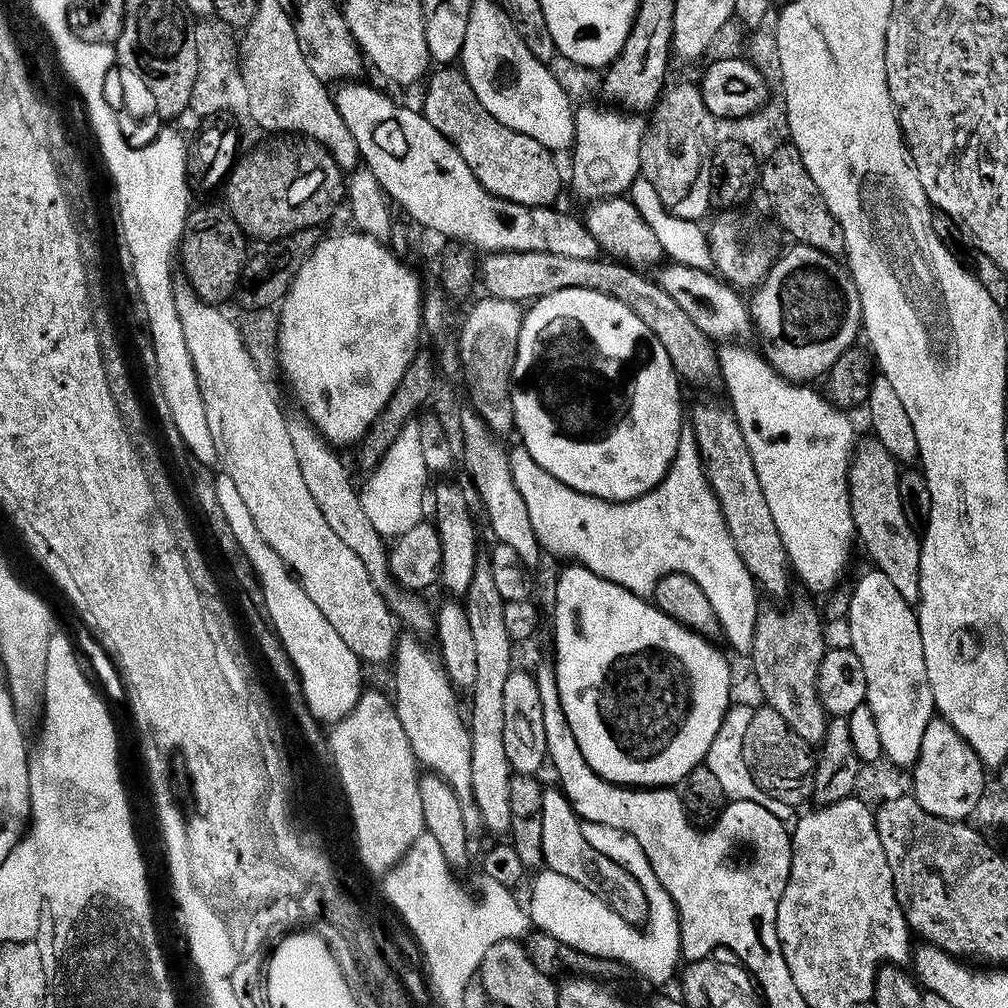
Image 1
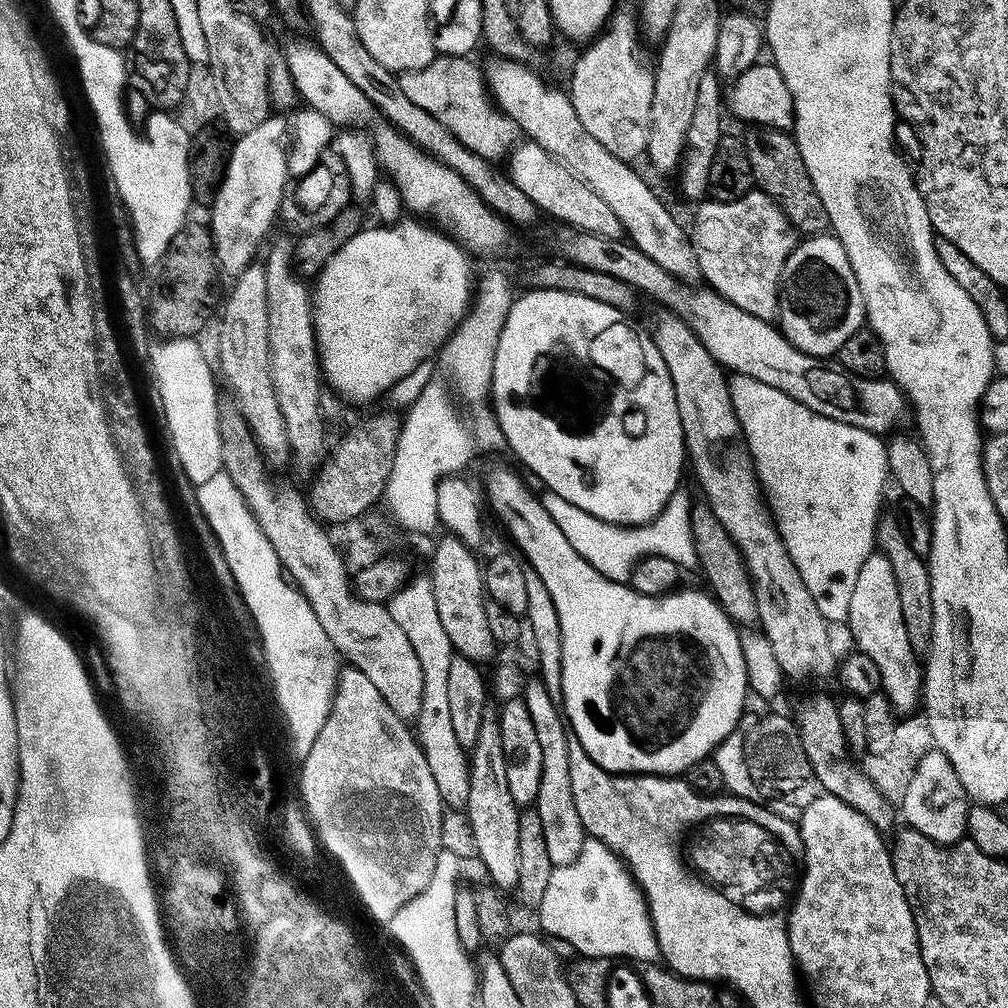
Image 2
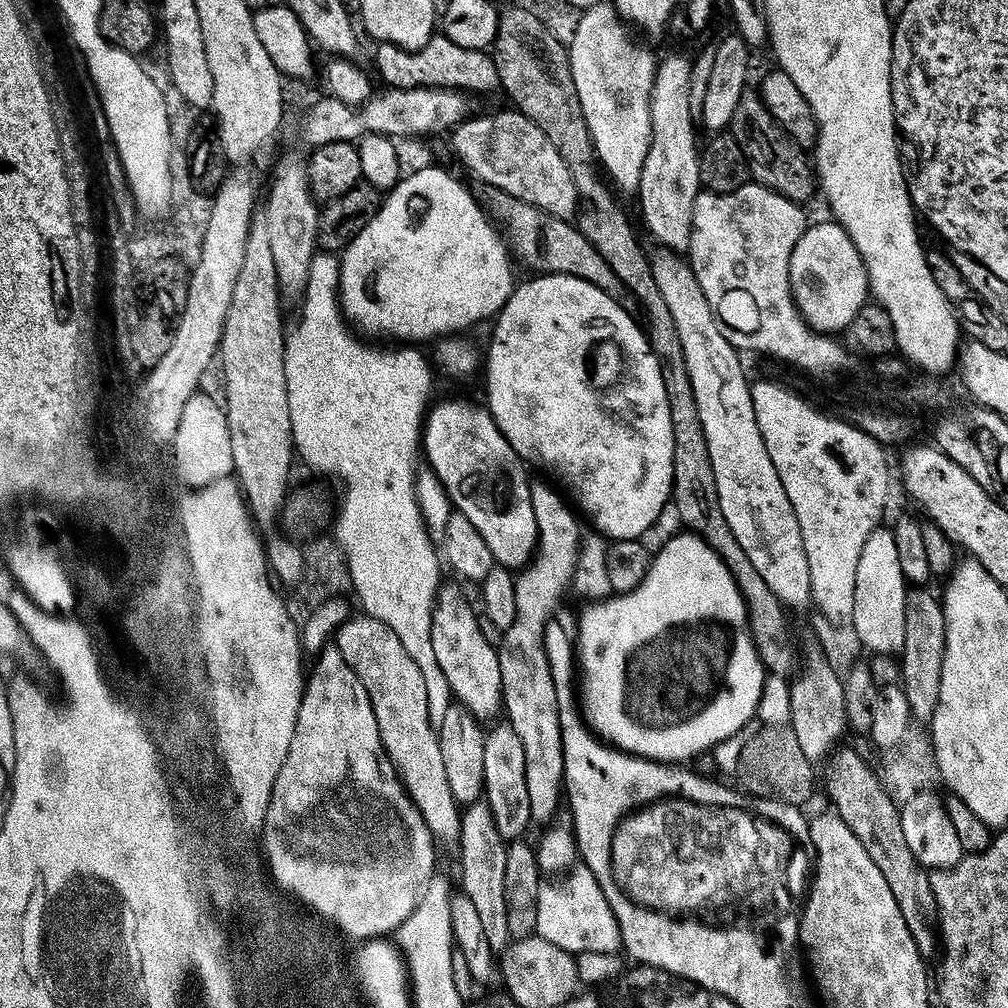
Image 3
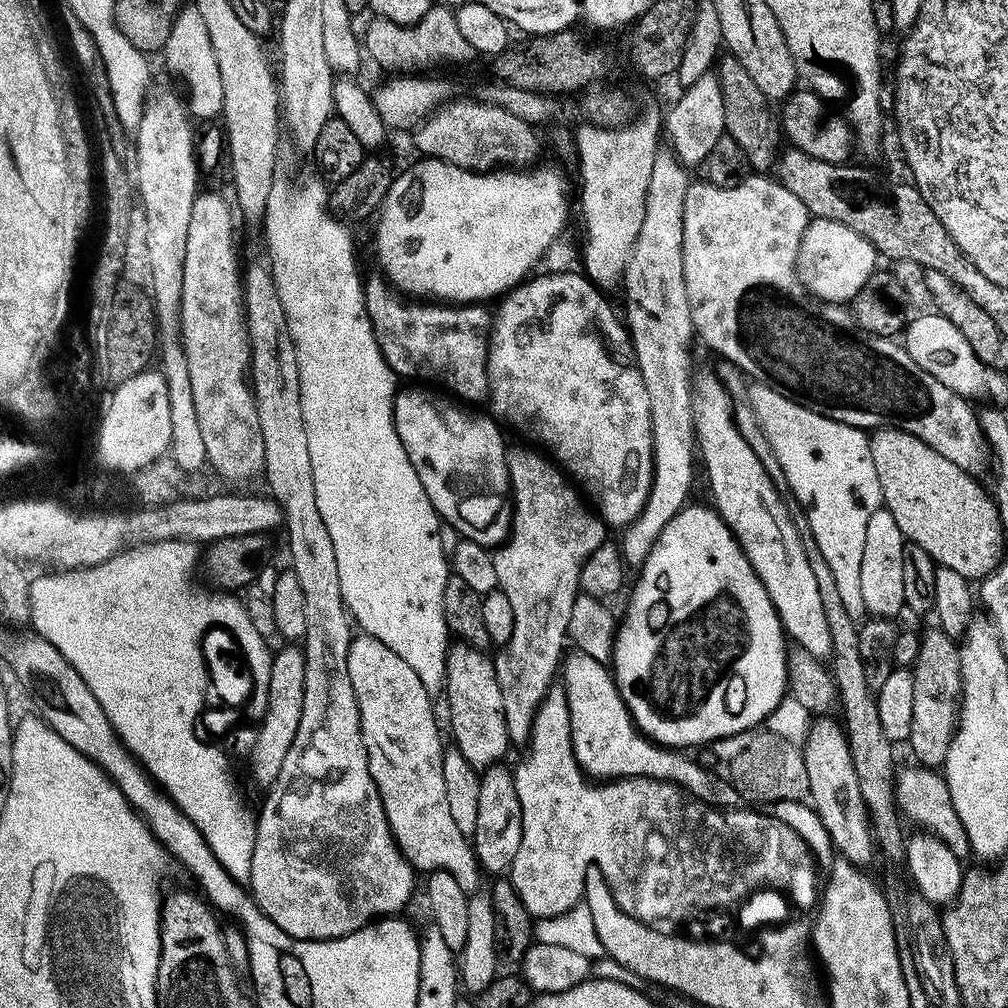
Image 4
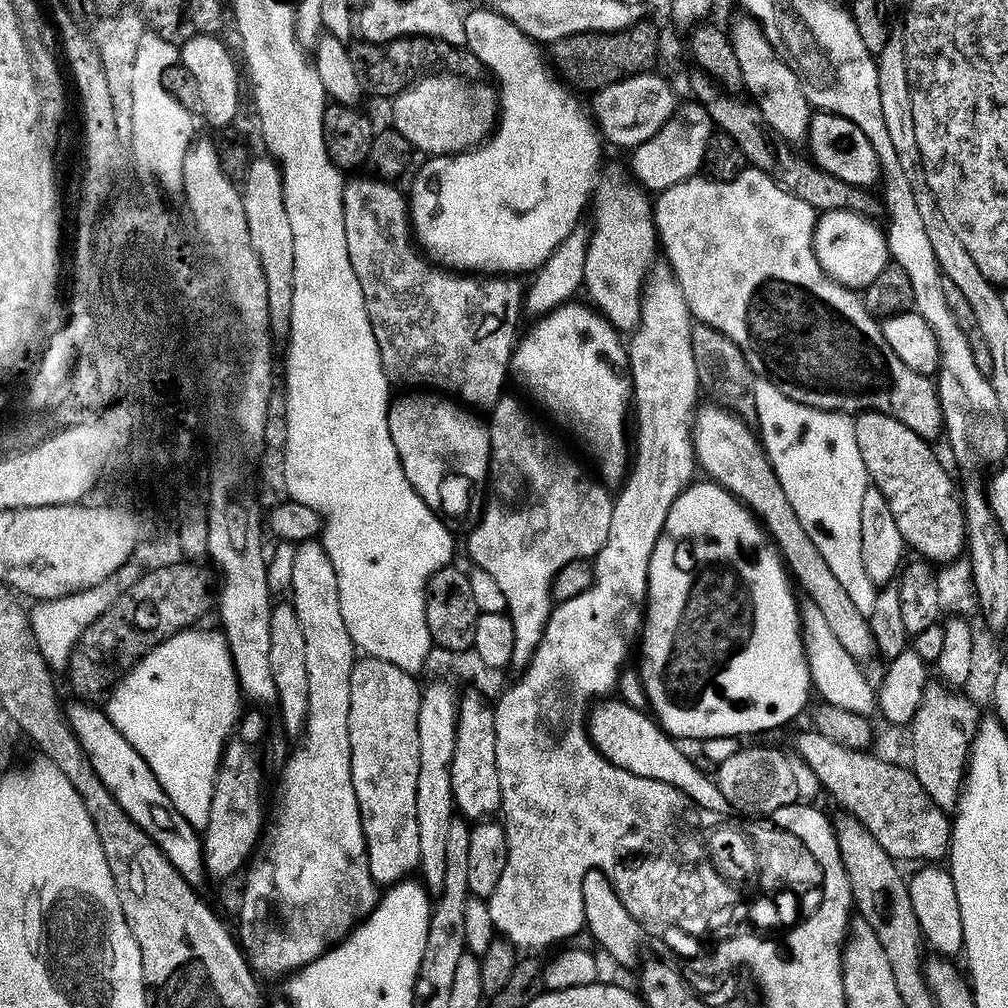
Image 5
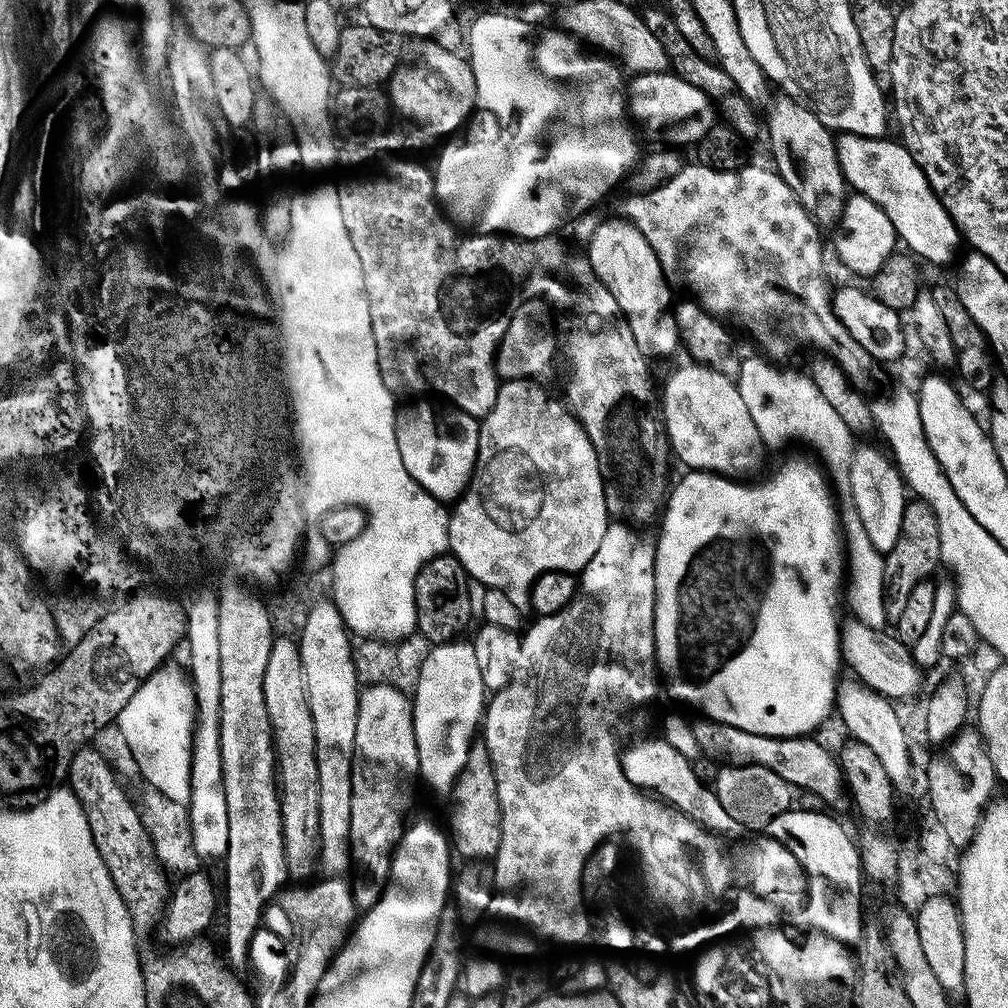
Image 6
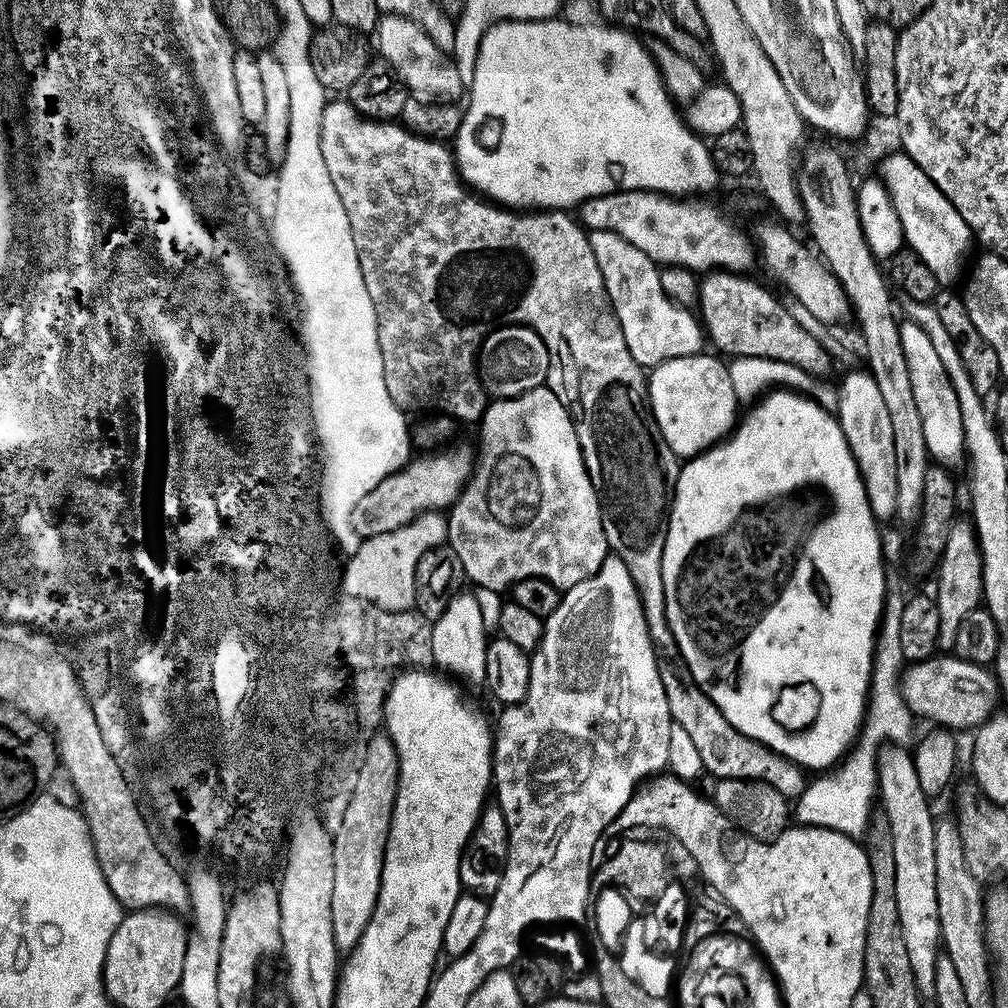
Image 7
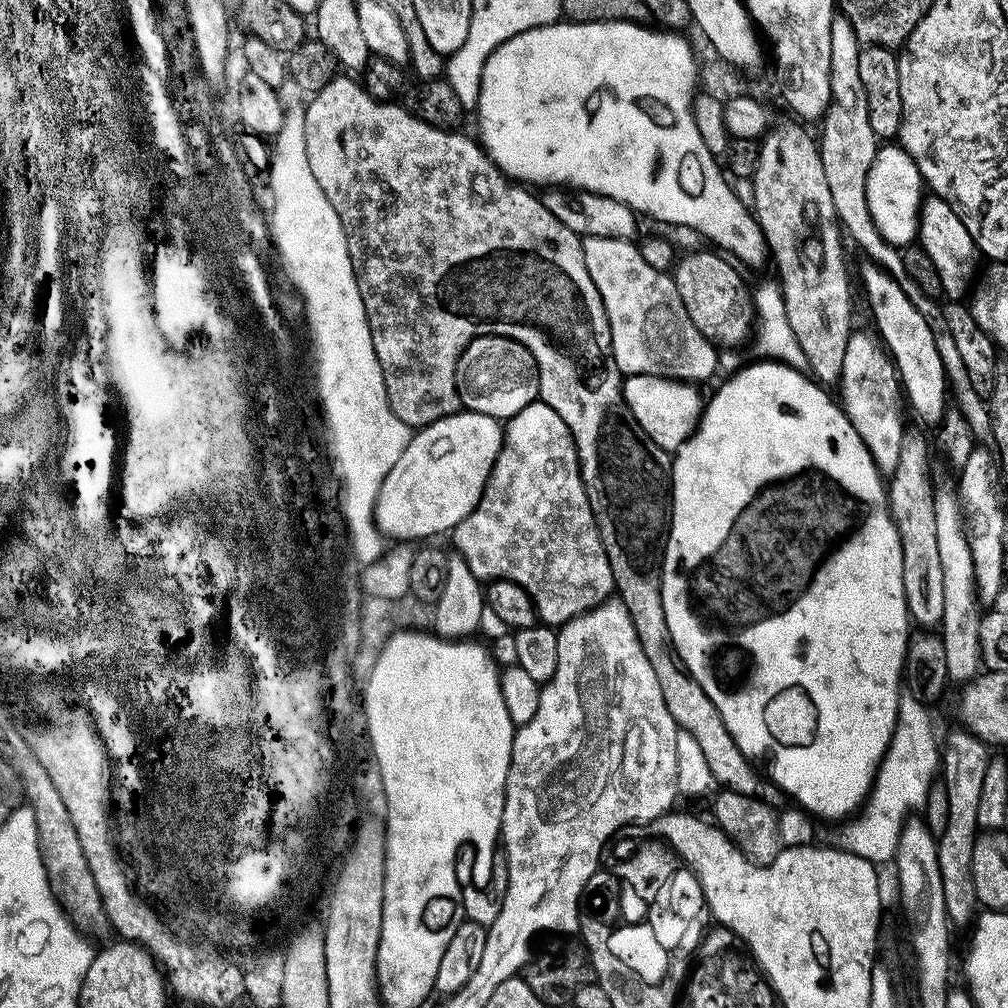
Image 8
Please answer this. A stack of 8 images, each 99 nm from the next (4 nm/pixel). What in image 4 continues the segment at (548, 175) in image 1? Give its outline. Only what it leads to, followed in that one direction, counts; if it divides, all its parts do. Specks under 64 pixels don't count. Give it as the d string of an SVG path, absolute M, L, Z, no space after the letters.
M433 6L413 24L395 24L384 16L376 16L362 30L362 48L380 68L389 68L392 74L416 74L419 68L432 68L435 64L468 64L478 56L474 46L462 38L458 30L455 11L450 7Z

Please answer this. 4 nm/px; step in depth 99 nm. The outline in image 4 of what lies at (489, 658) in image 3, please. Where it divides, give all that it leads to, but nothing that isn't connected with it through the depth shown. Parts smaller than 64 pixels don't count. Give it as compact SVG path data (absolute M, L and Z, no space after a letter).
M456 643L447 650L443 686L443 691L448 692L448 720L452 723L452 736L456 739L453 740L454 747L472 768L485 770L499 765L510 747L502 690L498 690L495 663L471 644Z

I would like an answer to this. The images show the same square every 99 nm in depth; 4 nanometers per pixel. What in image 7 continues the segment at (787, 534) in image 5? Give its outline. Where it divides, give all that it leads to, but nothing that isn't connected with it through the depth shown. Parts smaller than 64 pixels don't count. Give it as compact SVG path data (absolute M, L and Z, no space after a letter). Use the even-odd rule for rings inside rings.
M697 354L663 361L651 369L648 381L648 403L662 430L662 438L681 458L699 456L721 443L737 427L738 401L730 382L728 364L723 359ZM933 658L923 663L912 662L902 673L902 695L913 717L925 716L926 719L933 720L932 724L941 729L970 728L972 730L983 724L996 708L994 706L997 693L984 692L988 688L988 676L990 680L987 667L957 658L944 661Z

